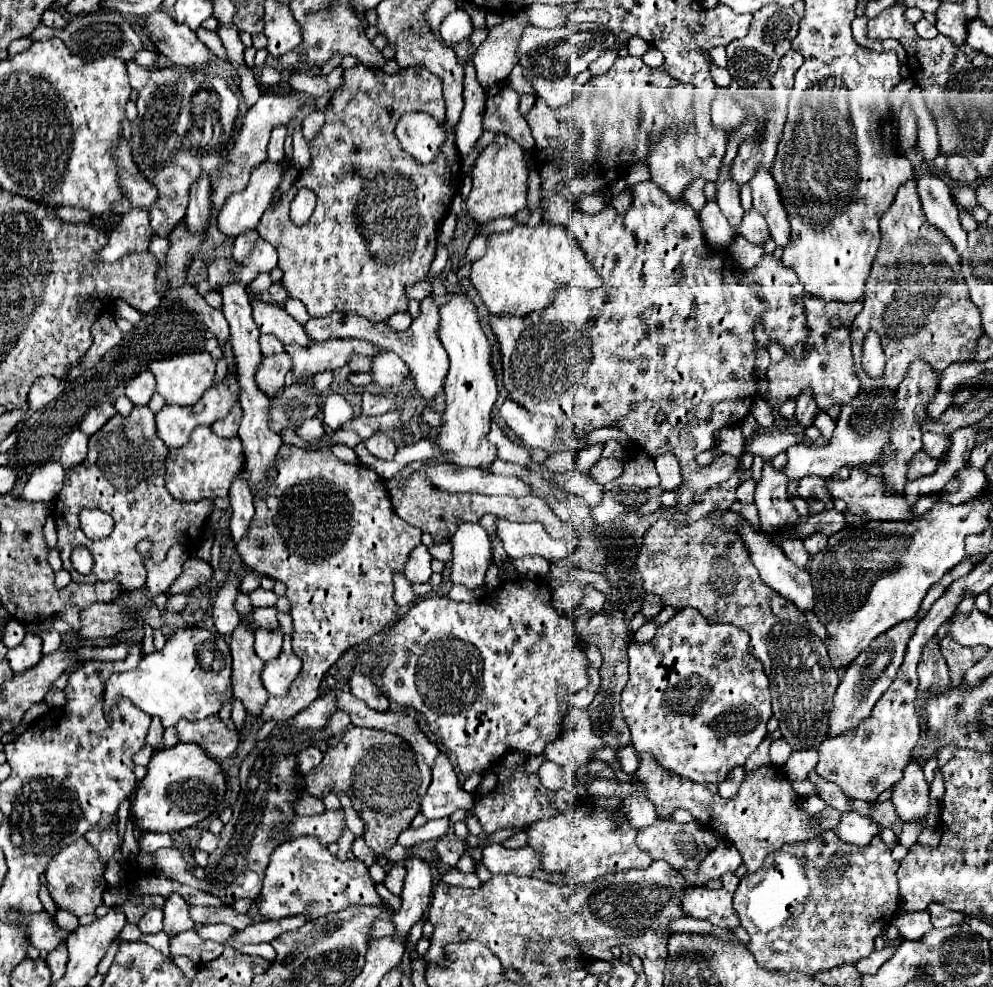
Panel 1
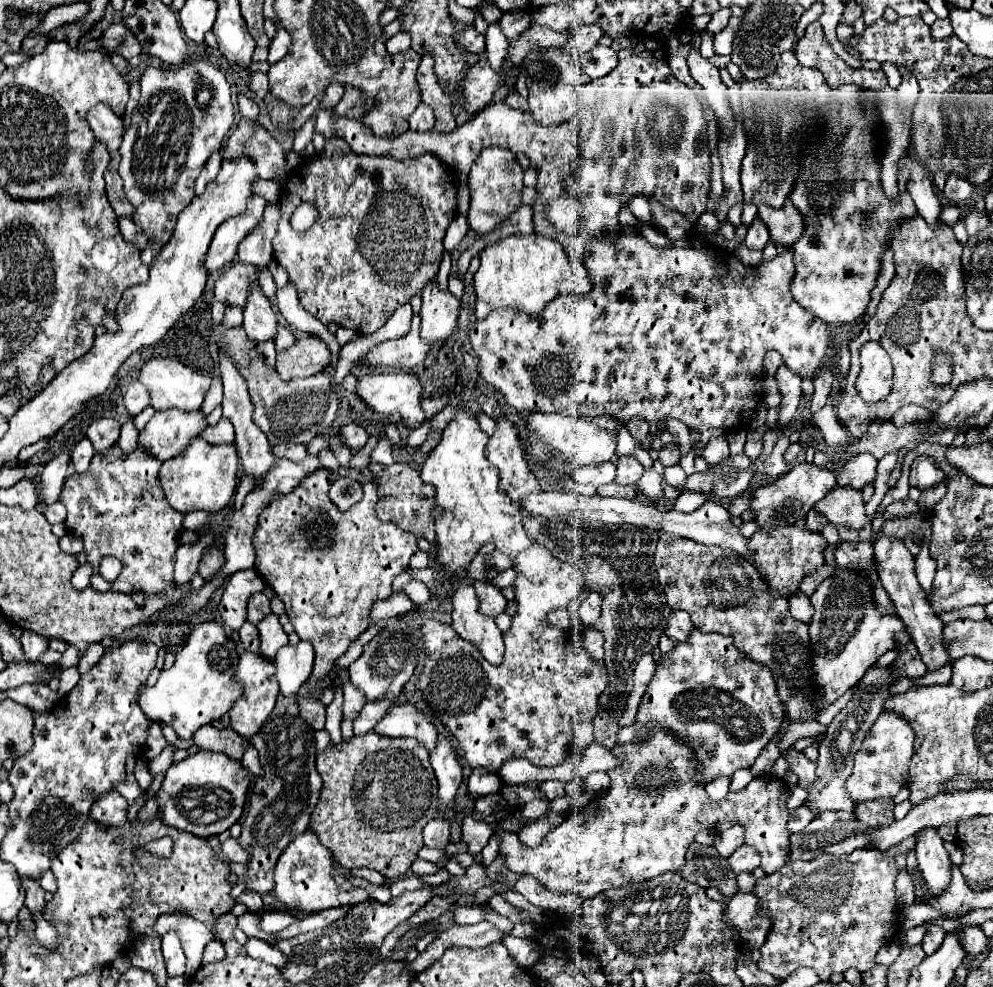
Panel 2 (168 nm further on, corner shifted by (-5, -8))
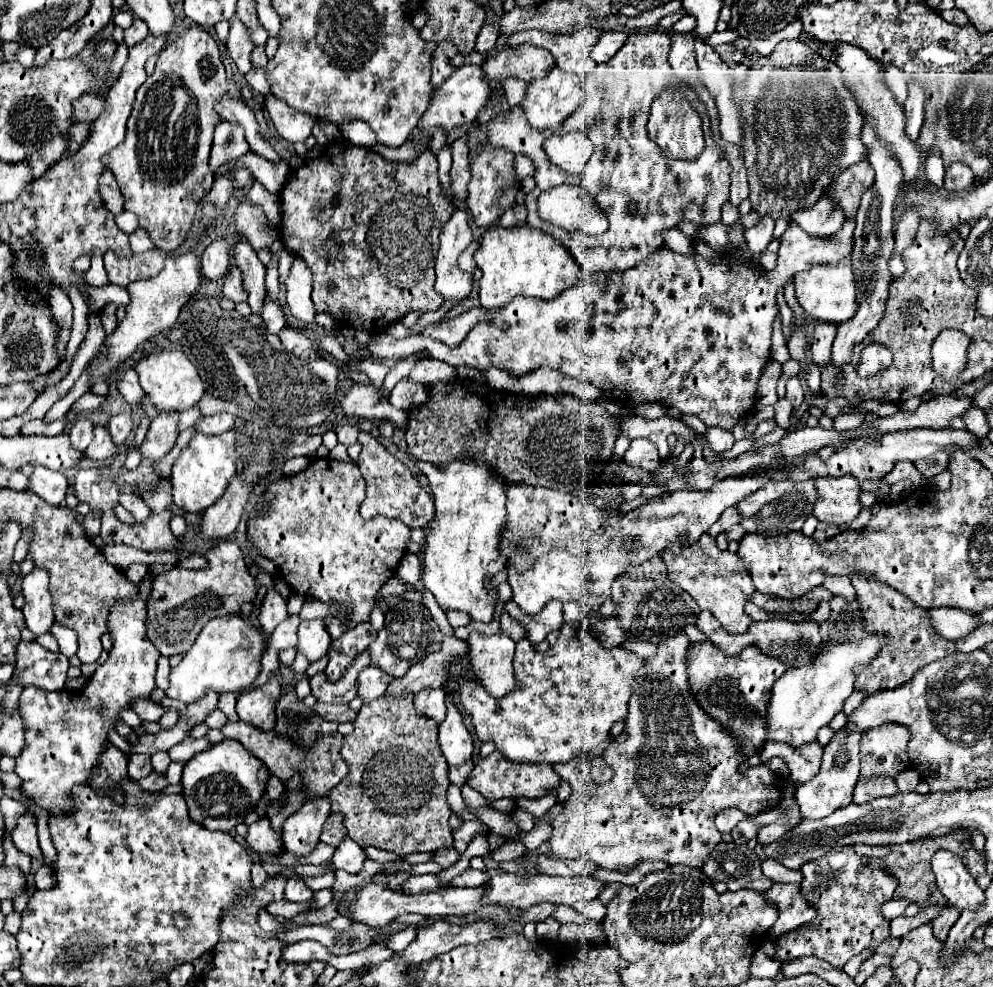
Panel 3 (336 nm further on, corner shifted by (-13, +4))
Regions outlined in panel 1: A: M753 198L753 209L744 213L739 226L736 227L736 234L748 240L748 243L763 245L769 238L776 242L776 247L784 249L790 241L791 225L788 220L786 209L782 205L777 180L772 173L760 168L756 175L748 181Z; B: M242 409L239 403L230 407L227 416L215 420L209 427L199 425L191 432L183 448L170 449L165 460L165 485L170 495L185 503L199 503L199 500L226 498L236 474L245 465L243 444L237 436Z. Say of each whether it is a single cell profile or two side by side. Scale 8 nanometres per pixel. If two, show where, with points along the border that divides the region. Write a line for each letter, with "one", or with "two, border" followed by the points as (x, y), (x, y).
A: two, border (753, 209), (766, 221), (768, 234), (771, 237)
B: two, border (209, 426), (222, 437), (236, 436)

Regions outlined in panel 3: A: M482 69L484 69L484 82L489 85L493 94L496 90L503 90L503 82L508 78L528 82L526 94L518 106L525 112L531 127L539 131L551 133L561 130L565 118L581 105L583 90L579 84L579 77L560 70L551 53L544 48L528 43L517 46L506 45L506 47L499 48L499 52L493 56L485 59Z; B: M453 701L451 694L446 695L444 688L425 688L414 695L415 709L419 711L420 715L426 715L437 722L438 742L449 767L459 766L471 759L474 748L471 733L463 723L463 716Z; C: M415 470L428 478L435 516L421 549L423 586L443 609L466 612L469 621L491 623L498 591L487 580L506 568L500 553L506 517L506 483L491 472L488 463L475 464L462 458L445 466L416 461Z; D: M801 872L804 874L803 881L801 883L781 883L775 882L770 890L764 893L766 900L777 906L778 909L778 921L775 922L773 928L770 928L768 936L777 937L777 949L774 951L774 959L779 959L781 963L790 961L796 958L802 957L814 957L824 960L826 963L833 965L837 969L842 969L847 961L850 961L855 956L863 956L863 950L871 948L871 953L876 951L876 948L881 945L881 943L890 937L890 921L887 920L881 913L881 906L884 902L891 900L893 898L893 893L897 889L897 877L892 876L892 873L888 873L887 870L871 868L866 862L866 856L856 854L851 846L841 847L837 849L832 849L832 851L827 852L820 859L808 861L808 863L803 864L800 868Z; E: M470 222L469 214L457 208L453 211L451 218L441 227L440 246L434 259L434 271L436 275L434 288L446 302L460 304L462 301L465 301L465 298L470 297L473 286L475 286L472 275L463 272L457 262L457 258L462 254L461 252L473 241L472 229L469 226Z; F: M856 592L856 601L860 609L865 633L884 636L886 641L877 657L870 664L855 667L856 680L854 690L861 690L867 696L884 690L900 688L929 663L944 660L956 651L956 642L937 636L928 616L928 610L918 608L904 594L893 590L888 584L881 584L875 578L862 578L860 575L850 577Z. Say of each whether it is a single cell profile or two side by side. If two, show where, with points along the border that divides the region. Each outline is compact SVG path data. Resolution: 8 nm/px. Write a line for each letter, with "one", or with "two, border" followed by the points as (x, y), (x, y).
A: two, border (555, 64), (546, 76), (533, 79), (528, 83)
B: two, border (446, 695), (445, 716), (438, 725)
C: one
D: two, border (800, 883), (800, 893), (814, 908), (816, 915), (810, 921), (777, 937)
E: one
F: one

